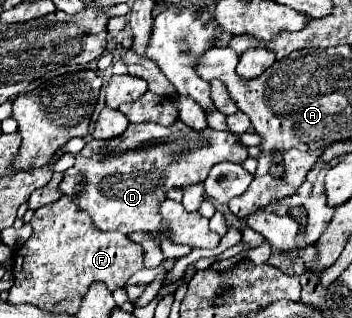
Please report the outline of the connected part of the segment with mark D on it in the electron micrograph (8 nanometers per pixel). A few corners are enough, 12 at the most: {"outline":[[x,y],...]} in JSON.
{"outline":[[129,124],[61,192],[103,232],[169,236],[169,188],[247,160],[231,132]]}

